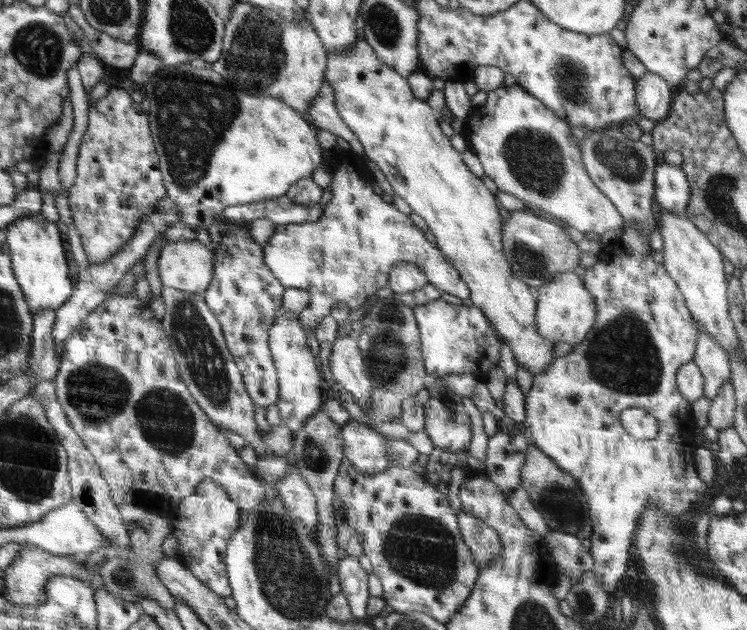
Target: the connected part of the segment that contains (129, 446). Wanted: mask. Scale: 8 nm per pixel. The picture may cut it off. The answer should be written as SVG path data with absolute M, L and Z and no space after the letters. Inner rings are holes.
M136 295L128 297L115 297L111 300L103 301L84 321L79 330L76 330L70 338L64 342L64 351L61 355L60 369L53 381L57 385L57 399L61 402L61 406L65 409L69 422L72 424L74 431L78 433L78 437L85 443L86 448L93 454L94 460L100 467L101 475L106 479L109 488L112 491L114 503L119 504L135 504L136 506L150 510L158 506L160 500L160 508L164 506L164 500L170 500L170 508L180 502L183 498L188 498L196 492L196 486L204 480L204 478L212 478L214 482L218 482L227 492L230 500L238 504L241 514L246 516L248 511L254 511L262 505L262 501L266 499L268 489L258 480L254 478L254 474L248 468L247 464L238 456L236 448L232 447L230 440L224 436L222 430L215 426L203 410L198 406L194 397L190 394L186 383L180 378L179 368L174 357L174 352L170 347L170 342L163 325L155 316L149 313L149 307L141 302Z

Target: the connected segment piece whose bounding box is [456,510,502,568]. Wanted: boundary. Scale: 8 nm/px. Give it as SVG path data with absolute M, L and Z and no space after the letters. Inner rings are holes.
M462 510L456 513L456 518L463 541L472 553L476 566L482 568L498 556L502 551L502 542L494 528Z

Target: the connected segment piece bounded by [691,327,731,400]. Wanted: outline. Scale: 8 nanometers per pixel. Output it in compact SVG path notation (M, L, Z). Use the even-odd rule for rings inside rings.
M696 328L698 338L691 362L698 366L704 377L704 397L712 400L720 391L720 385L731 379L729 357L710 333L703 328Z

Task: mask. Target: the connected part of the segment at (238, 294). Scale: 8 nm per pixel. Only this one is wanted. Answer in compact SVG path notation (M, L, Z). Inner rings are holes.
M240 227L223 234L213 253L213 282L202 296L222 326L228 351L242 373L244 388L254 406L267 408L276 404L279 395L276 367L268 342L269 329L277 309L282 305L285 288L264 264L262 247Z

